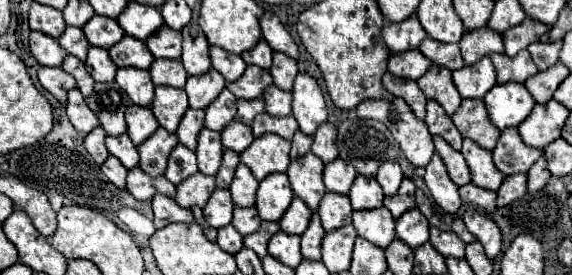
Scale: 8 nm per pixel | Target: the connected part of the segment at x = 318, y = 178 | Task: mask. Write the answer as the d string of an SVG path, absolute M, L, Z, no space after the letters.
M312 152L290 162L288 172L286 172L290 178L290 184L292 184L294 196L302 198L306 202L306 206L310 206L312 212L318 210L318 204L320 204L322 196L326 194L326 188L322 182L322 172L324 172L324 164Z

